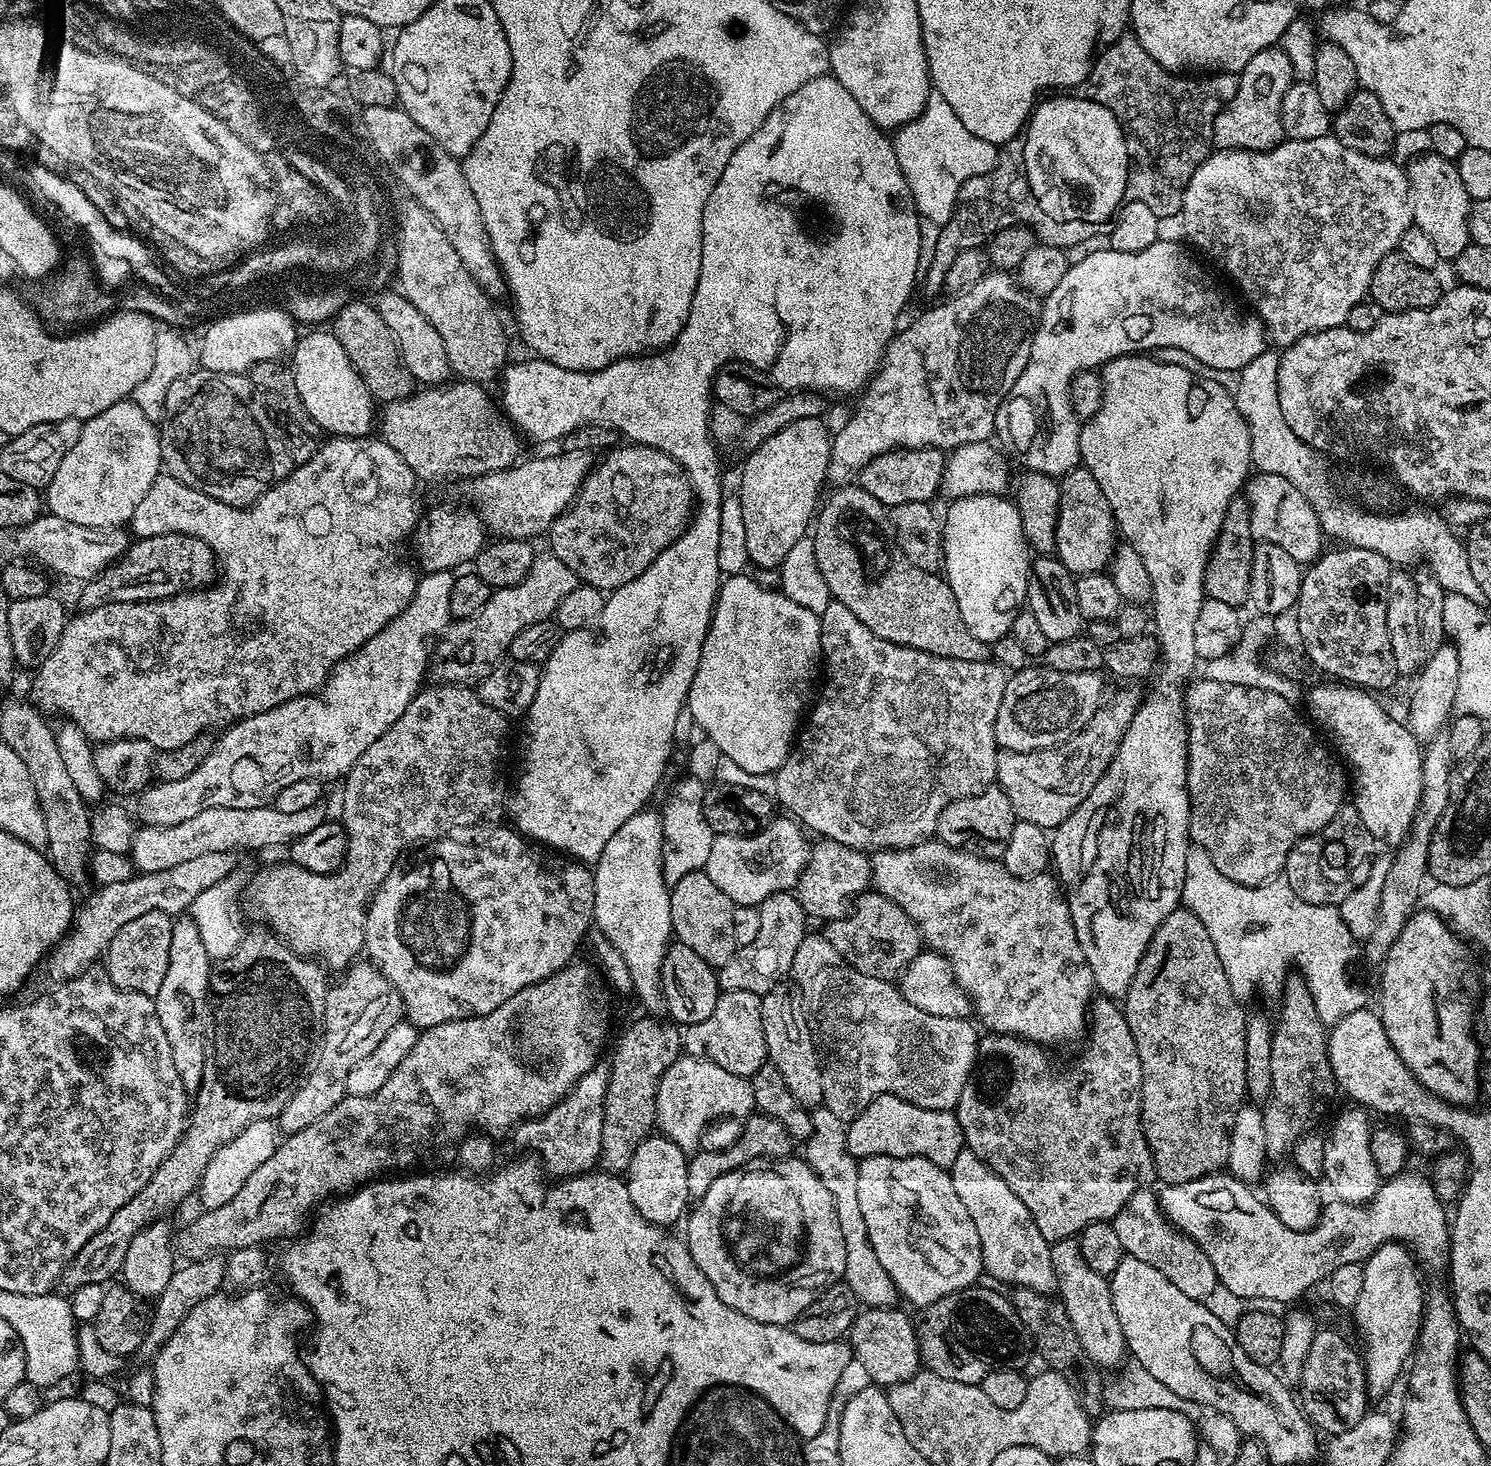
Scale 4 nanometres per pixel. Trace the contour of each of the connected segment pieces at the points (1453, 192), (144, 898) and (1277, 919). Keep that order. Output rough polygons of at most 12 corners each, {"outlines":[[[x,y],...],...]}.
{"outlines":[[[1455,163],[1406,164],[1412,223],[1451,262],[1470,243],[1473,200]],[[235,852],[97,887],[45,959],[52,982],[81,976],[141,914],[187,913],[237,871]],[[1186,854],[1183,907],[1230,990],[1279,997],[1297,964],[1325,1025],[1365,1007],[1339,907],[1230,882]]]}

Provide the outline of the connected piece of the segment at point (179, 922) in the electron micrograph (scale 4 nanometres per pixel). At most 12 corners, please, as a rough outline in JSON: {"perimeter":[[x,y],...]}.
{"perimeter":[[191,915],[173,919],[154,999],[189,1094],[206,1066],[214,962]]}

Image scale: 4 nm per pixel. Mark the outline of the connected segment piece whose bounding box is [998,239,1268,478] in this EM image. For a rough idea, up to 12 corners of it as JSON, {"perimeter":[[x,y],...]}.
{"perimeter":[[1180,242],[1090,253],[1043,297],[998,440],[1081,463],[1072,380],[1186,351],[1239,373],[1259,317]]}

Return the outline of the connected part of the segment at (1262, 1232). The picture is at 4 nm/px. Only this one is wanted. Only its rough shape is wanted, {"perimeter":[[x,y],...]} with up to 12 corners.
{"perimeter":[[1213,1174],[1158,1192],[1164,1219],[1244,1301],[1296,1300],[1403,1244],[1445,1271],[1427,1175],[1337,1198],[1305,1232]]}

